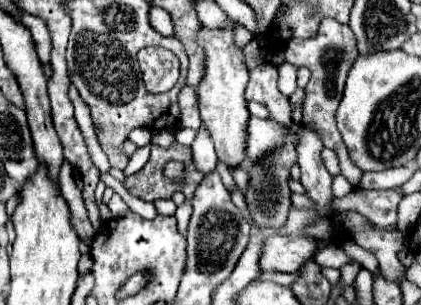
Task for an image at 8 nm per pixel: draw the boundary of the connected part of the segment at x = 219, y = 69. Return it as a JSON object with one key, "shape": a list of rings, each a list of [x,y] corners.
{"shape":[[[232,22],[232,28],[206,28],[200,26],[196,42],[204,50],[204,76],[196,86],[198,108],[202,116],[202,126],[210,134],[218,158],[228,166],[238,166],[246,158],[246,124],[250,112],[246,108],[244,90],[248,84],[248,68],[244,62],[244,52],[234,44],[234,32],[238,22]]]}

